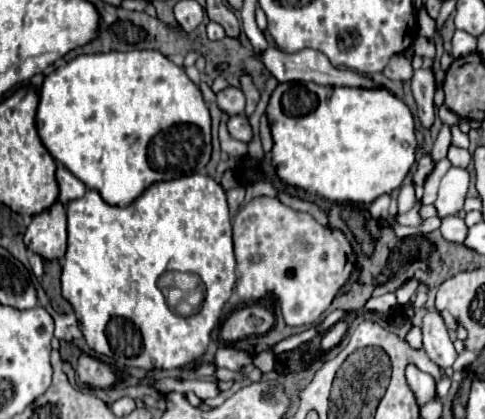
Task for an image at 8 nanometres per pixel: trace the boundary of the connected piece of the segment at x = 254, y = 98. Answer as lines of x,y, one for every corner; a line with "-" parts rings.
241,77
241,89
243,89
243,93
245,93
245,97
247,97
247,107
245,107
245,115
249,117
253,111
255,111
255,107
257,107
257,103
259,103
259,99
261,99
261,93
259,93
259,89
253,85
253,81
249,79
249,77

